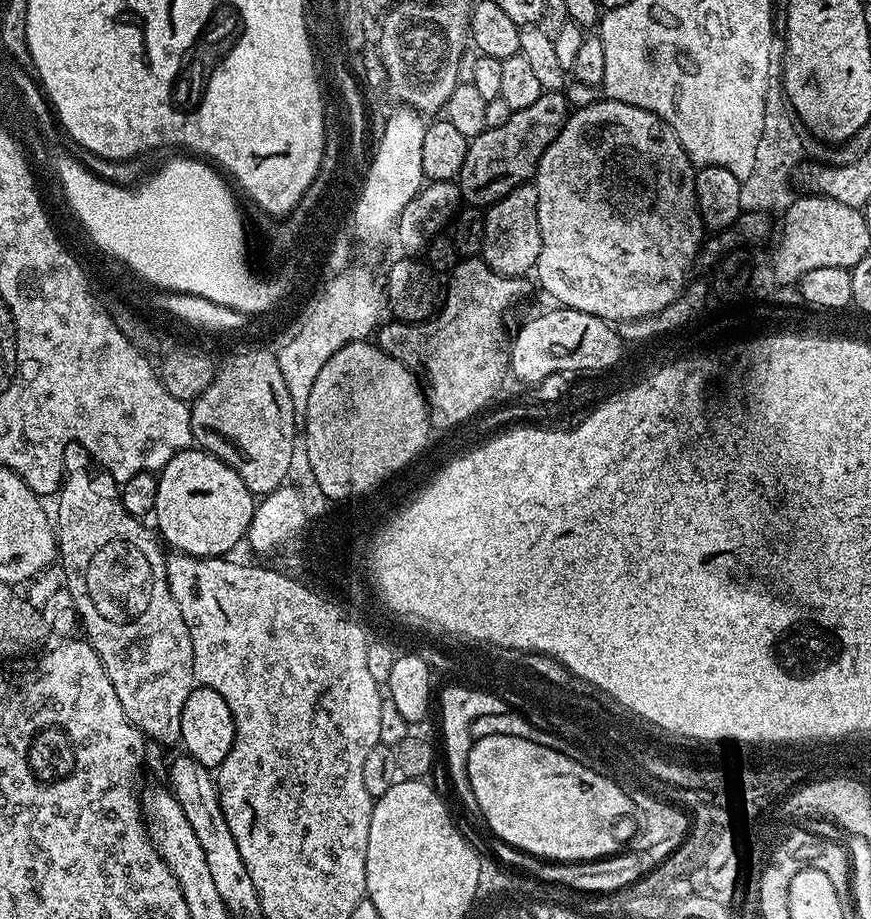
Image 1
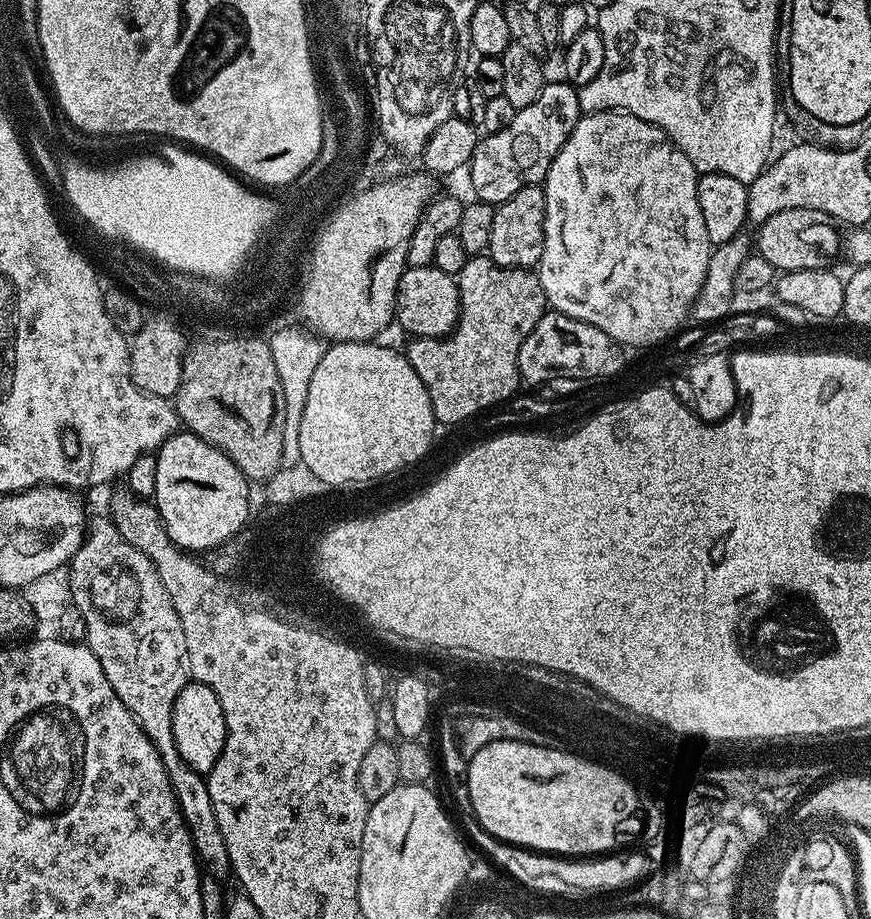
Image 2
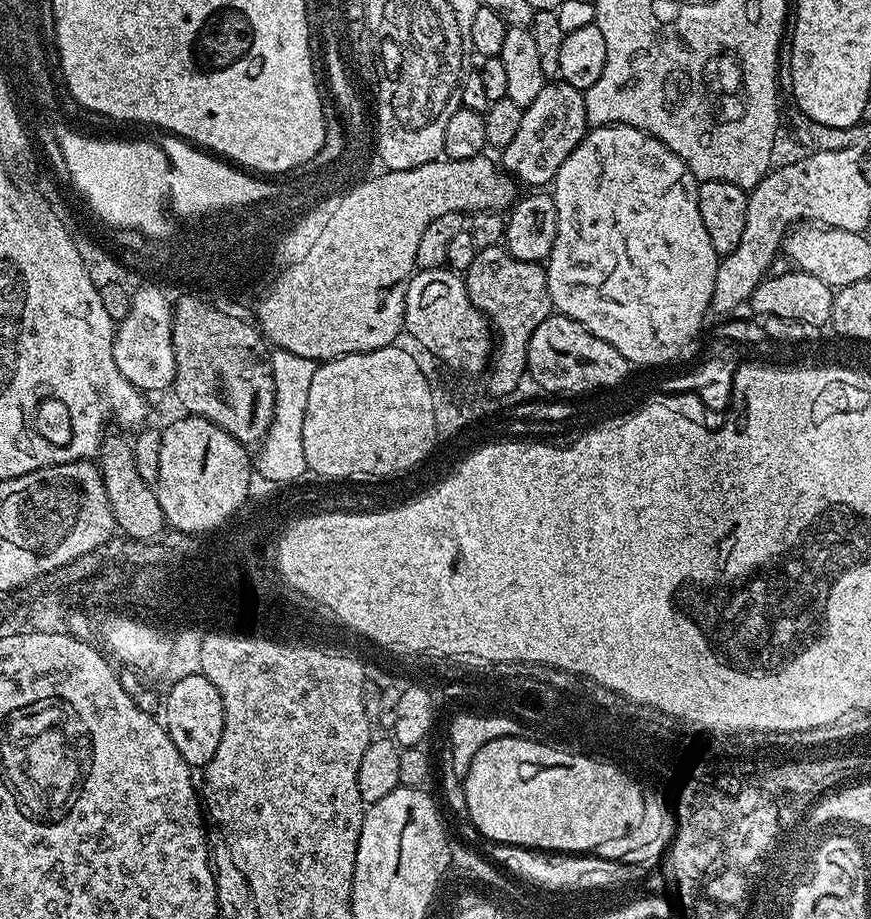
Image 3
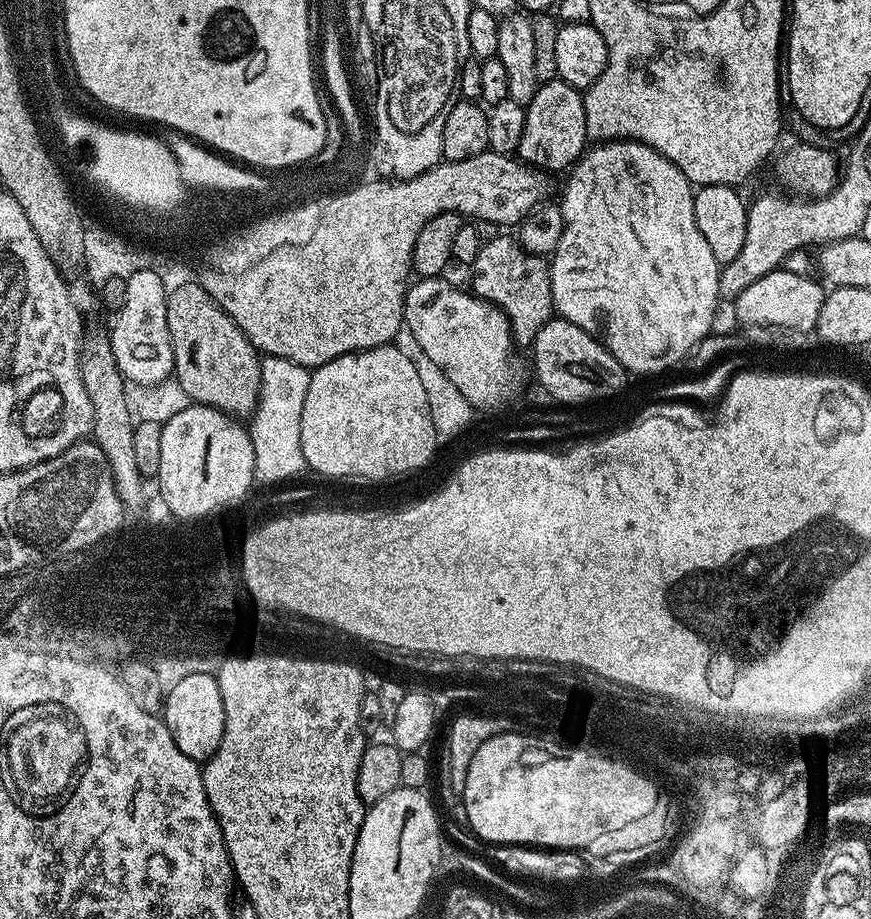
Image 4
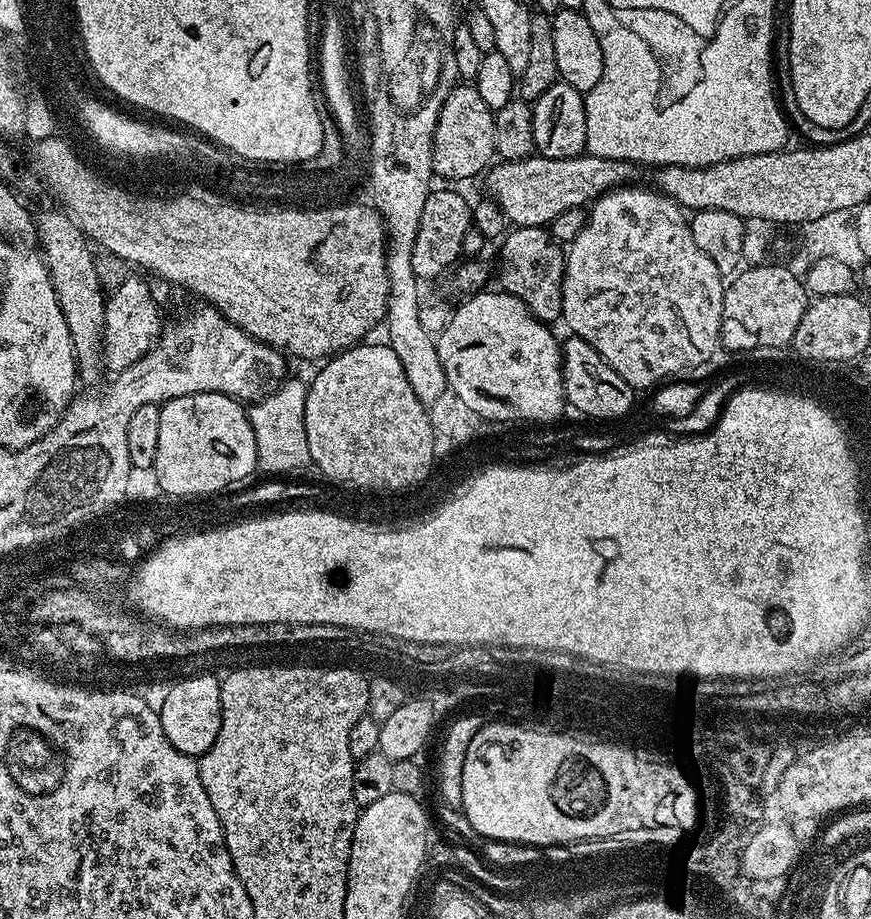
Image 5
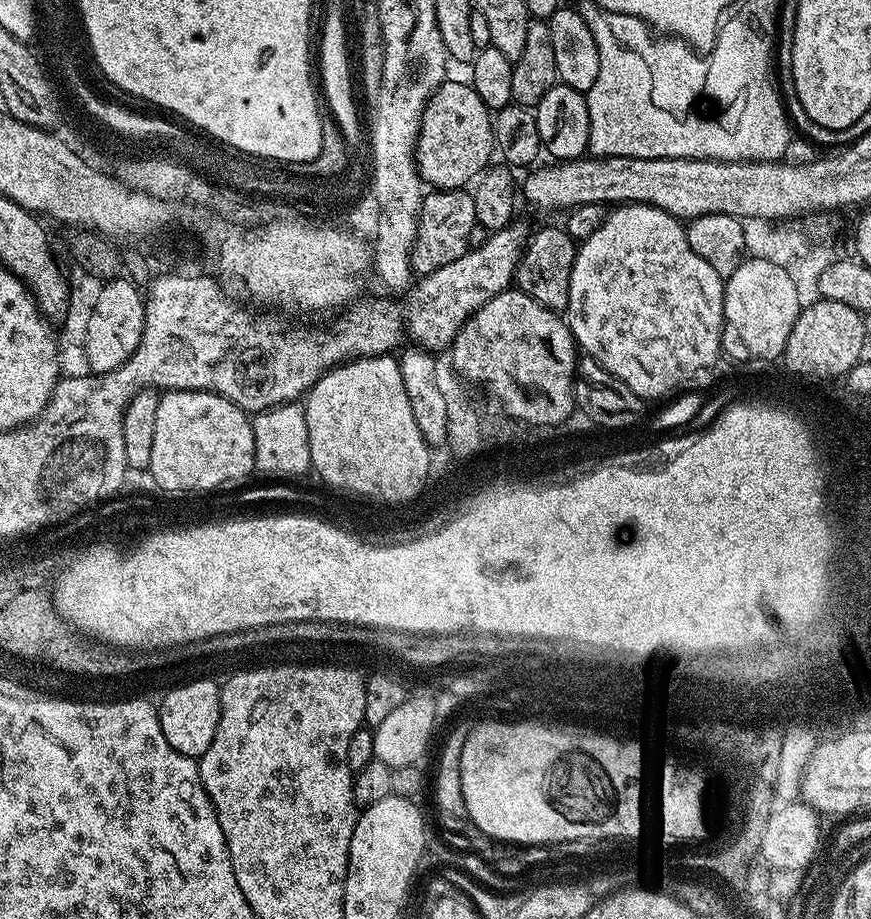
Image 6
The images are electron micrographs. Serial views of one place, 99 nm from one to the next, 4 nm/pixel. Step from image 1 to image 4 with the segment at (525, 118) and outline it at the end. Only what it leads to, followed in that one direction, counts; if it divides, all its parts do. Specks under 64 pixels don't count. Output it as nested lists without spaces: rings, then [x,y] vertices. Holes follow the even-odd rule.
[[[559,78],[541,83],[539,87],[537,87],[534,98],[526,106],[526,130],[522,134],[522,142],[520,143],[520,150],[518,153],[519,159],[523,160],[525,164],[530,164],[541,170],[547,170],[549,173],[555,174],[559,168],[568,168],[572,163],[573,167],[573,165],[575,165],[577,161],[579,161],[581,157],[585,155],[586,147],[584,148],[584,144],[587,145],[588,143],[589,138],[586,134],[586,110],[584,109],[584,98],[581,89],[571,88],[568,83]]]

